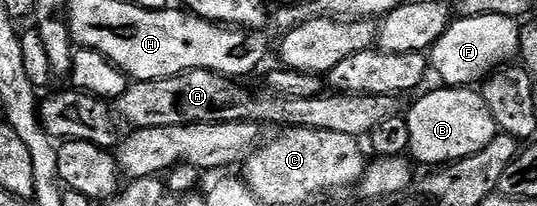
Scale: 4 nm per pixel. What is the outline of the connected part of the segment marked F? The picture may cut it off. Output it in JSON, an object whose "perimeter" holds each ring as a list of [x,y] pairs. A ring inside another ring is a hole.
{"perimeter":[[[465,16],[453,19],[430,49],[430,64],[450,88],[476,86],[497,68],[517,59],[520,50],[520,24],[501,16]]]}

